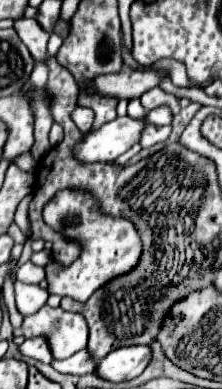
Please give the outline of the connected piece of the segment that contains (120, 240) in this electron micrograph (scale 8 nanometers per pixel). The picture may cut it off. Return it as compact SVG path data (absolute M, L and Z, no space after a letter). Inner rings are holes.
M60 190L58 194L54 194L54 198L46 202L42 218L52 230L60 232L70 240L76 240L82 248L80 256L70 266L63 266L52 260L44 267L50 294L70 296L78 302L84 302L92 296L92 292L108 284L108 280L132 272L132 268L136 268L140 260L142 244L134 224L126 218L114 218L104 214L96 198L86 190Z

